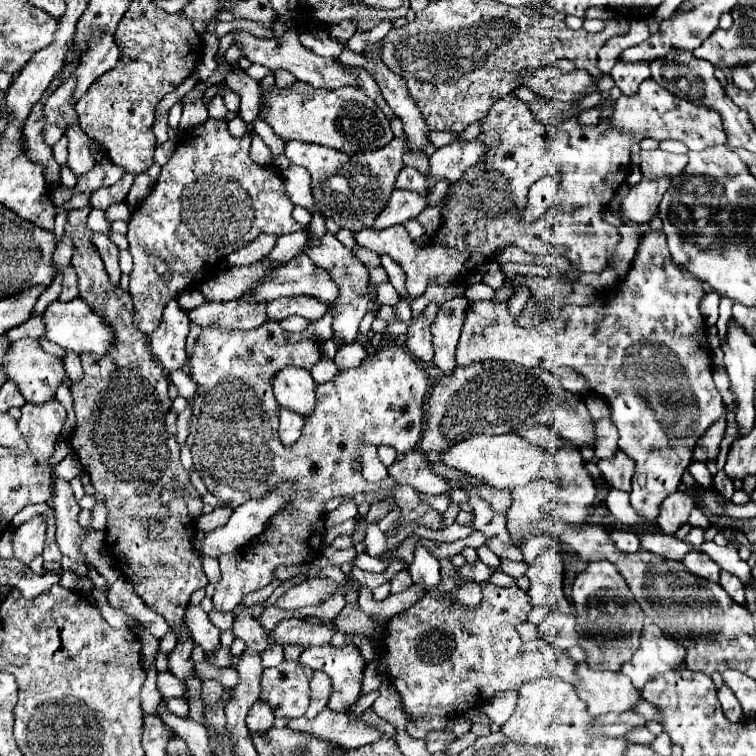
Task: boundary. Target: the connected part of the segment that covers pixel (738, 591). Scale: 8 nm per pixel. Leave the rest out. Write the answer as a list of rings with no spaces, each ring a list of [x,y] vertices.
[[[721,571],[721,577],[719,577],[719,585],[739,603],[739,605],[745,605],[745,587],[741,585],[741,581],[727,573],[727,571]]]

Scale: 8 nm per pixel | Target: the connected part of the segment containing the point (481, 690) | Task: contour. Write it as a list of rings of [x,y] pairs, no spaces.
[[[483,583],[483,601],[479,607],[453,607],[449,603],[449,595],[451,593],[441,595],[437,589],[431,589],[413,607],[393,615],[387,621],[387,673],[391,675],[391,683],[401,695],[403,711],[409,719],[425,715],[445,717],[453,715],[455,711],[457,715],[463,715],[467,709],[483,705],[501,691],[517,691],[521,683],[541,677],[557,677],[575,685],[575,661],[571,661],[563,649],[555,649],[553,653],[553,647],[541,637],[533,641],[521,641],[517,623],[527,621],[527,615],[531,611],[529,595],[525,591],[521,591],[519,587],[497,587],[491,583]]]

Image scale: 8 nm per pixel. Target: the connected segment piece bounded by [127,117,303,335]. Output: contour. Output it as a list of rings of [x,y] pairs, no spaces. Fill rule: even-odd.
[[[207,119],[205,123],[197,125],[191,133],[179,141],[175,153],[163,165],[159,179],[155,181],[153,191],[133,209],[133,217],[129,221],[129,253],[135,261],[129,293],[135,303],[135,325],[143,333],[153,333],[162,320],[163,309],[167,302],[177,297],[179,291],[183,291],[189,285],[201,283],[205,277],[203,273],[211,273],[215,265],[225,259],[229,253],[245,247],[261,233],[273,233],[273,235],[287,235],[301,231],[303,227],[291,217],[293,203],[285,193],[283,179],[271,165],[257,165],[249,157],[253,131],[247,131],[243,137],[233,137],[227,129],[227,119]],[[157,255],[161,261],[165,261],[169,269],[169,278],[159,275],[151,265],[149,257]]]

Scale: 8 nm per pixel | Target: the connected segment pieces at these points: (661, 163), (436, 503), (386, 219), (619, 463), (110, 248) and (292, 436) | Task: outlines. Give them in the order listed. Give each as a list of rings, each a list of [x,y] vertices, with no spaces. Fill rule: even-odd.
[[[661,149],[653,151],[641,151],[641,165],[639,165],[643,177],[647,179],[659,179],[659,177],[675,177],[685,169],[685,155],[667,153]]]
[[[441,493],[441,495],[437,495],[437,497],[419,495],[419,499],[421,499],[421,501],[425,501],[427,505],[431,505],[433,509],[437,509],[439,513],[443,513],[443,511],[449,507],[449,503],[451,503],[451,497],[449,497],[449,493]]]
[[[395,189],[387,207],[375,219],[373,229],[385,229],[415,219],[423,209],[425,209],[425,195],[407,189]]]
[[[617,451],[617,455],[611,459],[597,461],[597,467],[601,469],[607,485],[621,489],[621,491],[631,491],[631,479],[635,473],[635,465],[623,451]]]
[[[95,233],[93,235],[93,241],[95,241],[95,247],[99,249],[101,253],[101,259],[105,263],[105,269],[109,273],[109,281],[111,285],[119,285],[119,279],[121,279],[121,269],[119,269],[119,249],[117,245],[107,237],[107,235],[101,235],[101,233]]]
[[[281,407],[279,409],[279,437],[285,445],[293,445],[301,437],[303,429],[303,417],[291,409]]]

